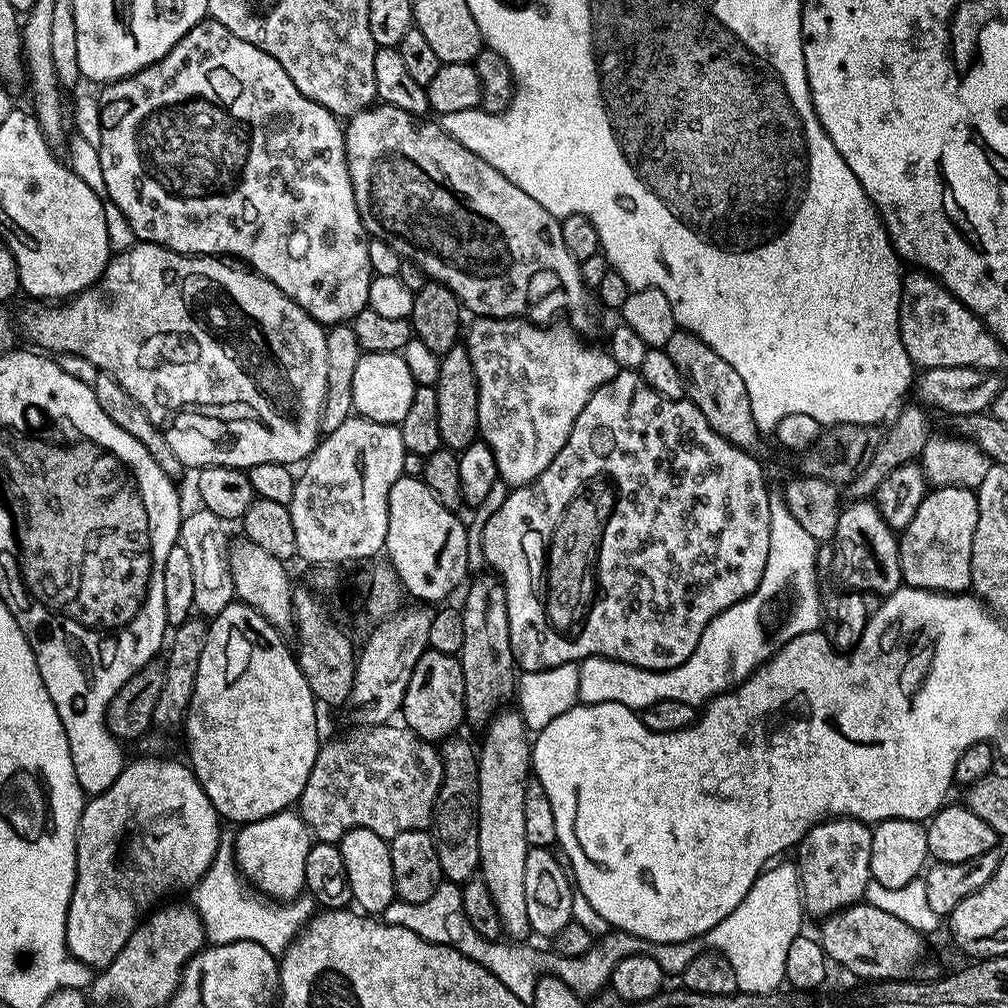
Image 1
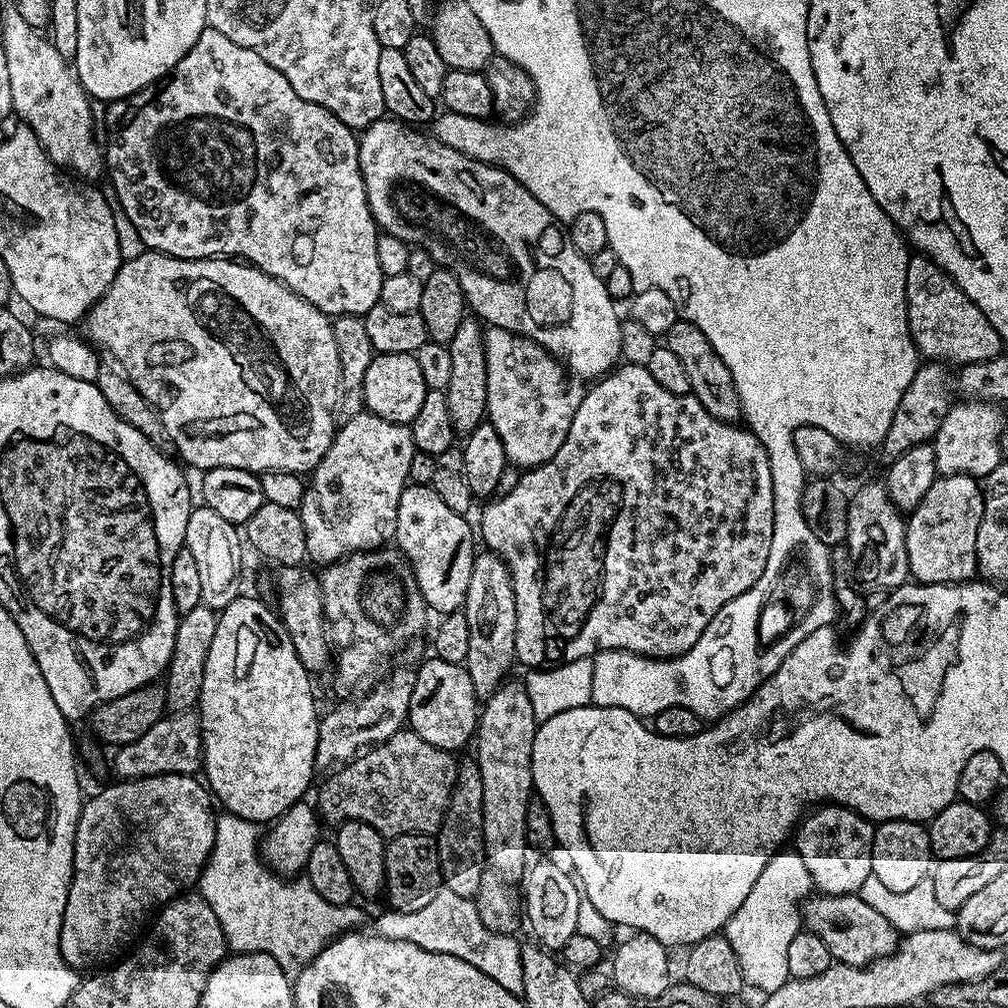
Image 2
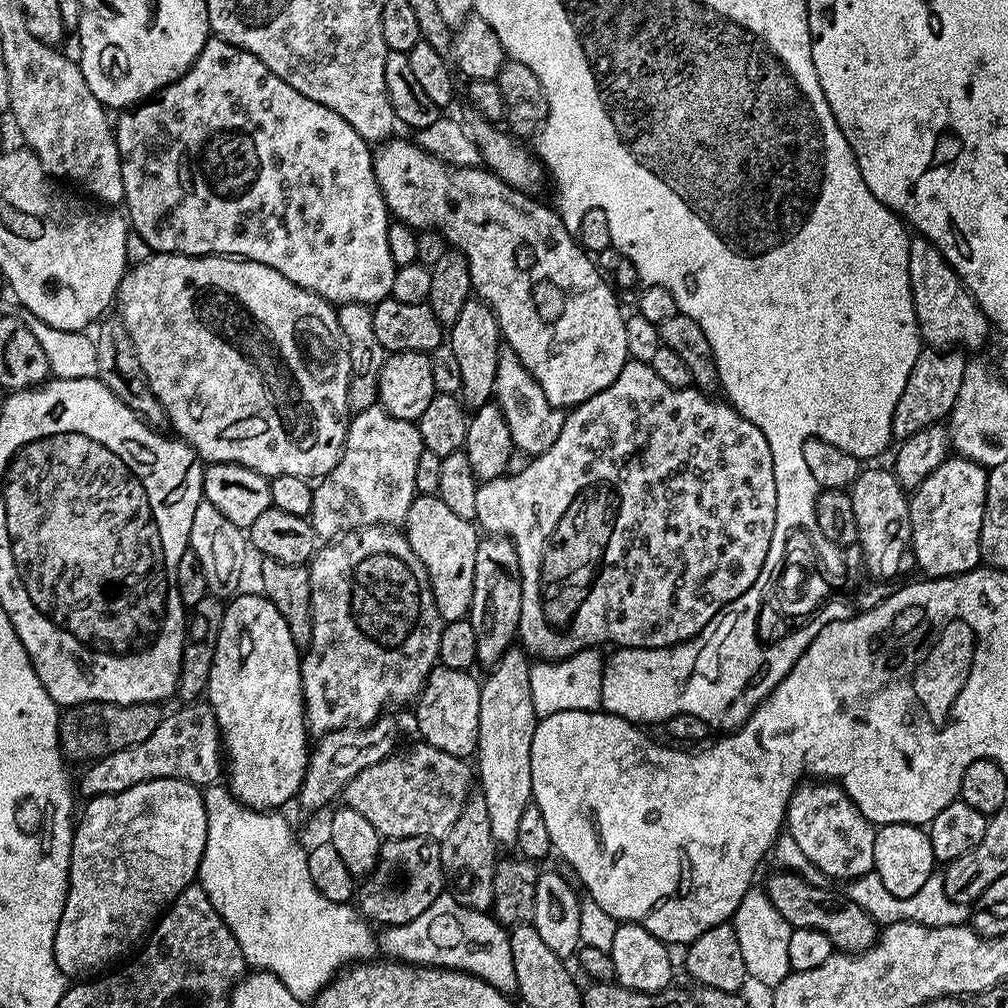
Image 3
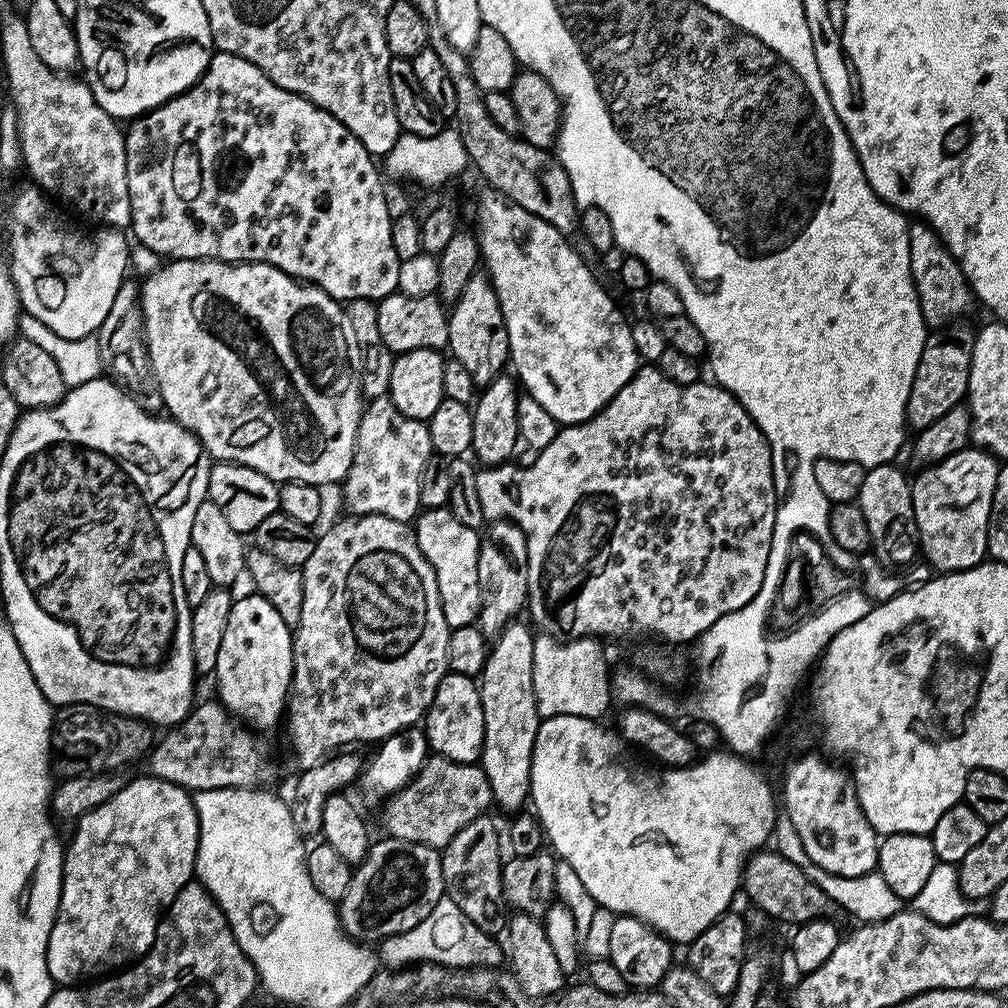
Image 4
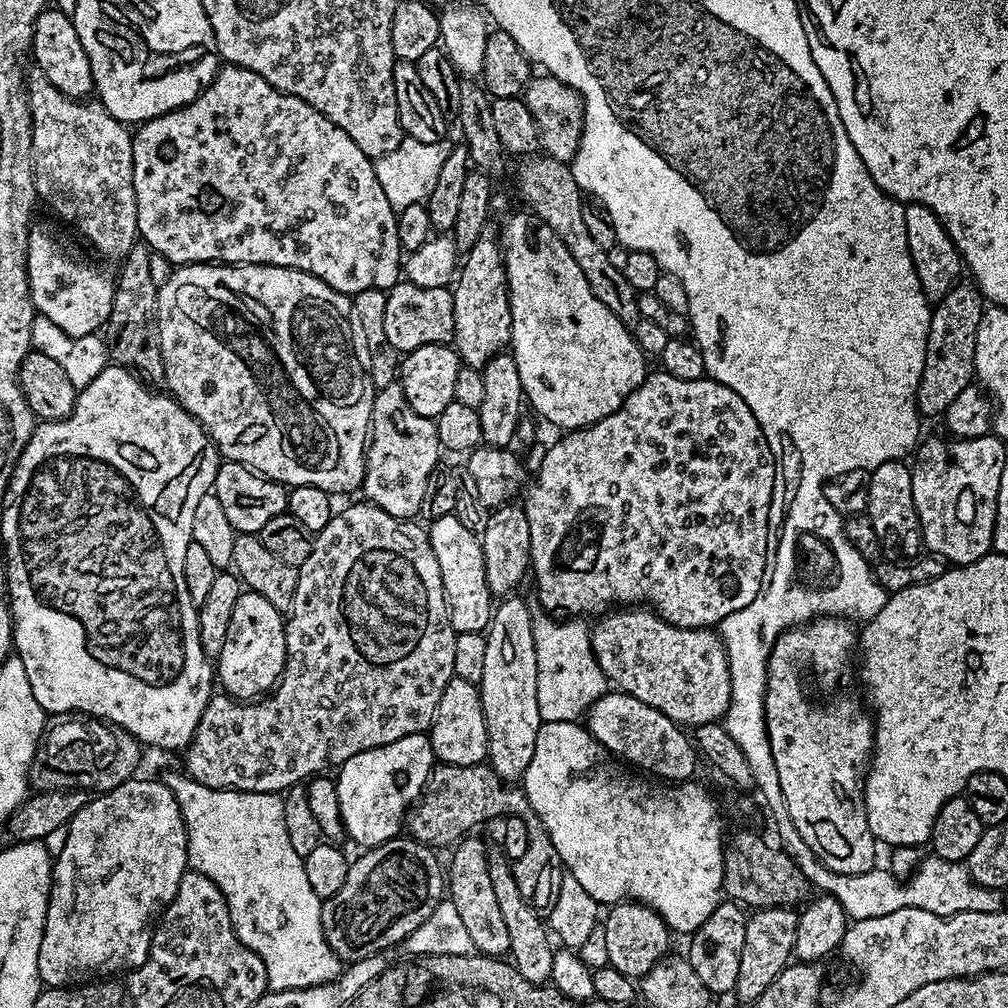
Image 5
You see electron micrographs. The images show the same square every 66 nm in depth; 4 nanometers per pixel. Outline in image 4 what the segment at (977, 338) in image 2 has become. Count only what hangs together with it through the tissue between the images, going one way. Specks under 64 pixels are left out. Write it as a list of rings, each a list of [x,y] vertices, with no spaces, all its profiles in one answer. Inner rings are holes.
[[[909,223],[908,237],[910,238],[910,274],[914,278],[924,323],[928,325],[929,329],[935,330],[959,321],[956,319],[971,304],[974,304],[974,297],[954,254],[950,254],[948,247],[940,241],[940,236],[929,224]]]

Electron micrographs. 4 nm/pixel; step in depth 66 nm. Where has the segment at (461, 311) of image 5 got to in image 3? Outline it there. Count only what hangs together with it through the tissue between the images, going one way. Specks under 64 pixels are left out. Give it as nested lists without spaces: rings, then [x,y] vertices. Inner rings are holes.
[[[470,298],[466,306],[462,306],[462,314],[458,314],[458,318],[451,324],[450,332],[450,343],[454,355],[458,357],[459,372],[462,373],[462,403],[468,410],[486,406],[496,390],[496,375],[502,351],[498,318],[492,313],[489,304],[479,298]]]

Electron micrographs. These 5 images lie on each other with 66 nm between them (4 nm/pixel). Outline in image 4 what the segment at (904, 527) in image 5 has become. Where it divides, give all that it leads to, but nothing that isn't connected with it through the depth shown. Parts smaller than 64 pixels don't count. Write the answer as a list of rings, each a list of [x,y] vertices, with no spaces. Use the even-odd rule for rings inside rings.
[[[895,463],[879,464],[864,473],[858,503],[870,526],[871,555],[889,566],[907,566],[918,556],[918,529],[912,505],[912,484]]]

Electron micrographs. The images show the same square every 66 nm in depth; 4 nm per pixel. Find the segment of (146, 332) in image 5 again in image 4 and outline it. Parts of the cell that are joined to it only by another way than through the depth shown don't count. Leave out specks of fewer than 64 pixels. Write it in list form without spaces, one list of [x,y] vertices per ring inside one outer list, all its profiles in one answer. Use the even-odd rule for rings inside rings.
[[[132,278],[122,281],[118,294],[111,303],[110,312],[98,331],[104,363],[103,371],[119,388],[129,392],[140,408],[156,414],[164,408],[164,399],[148,357],[148,337],[144,334],[144,311],[140,305],[141,285],[135,284],[132,280],[136,281]]]

